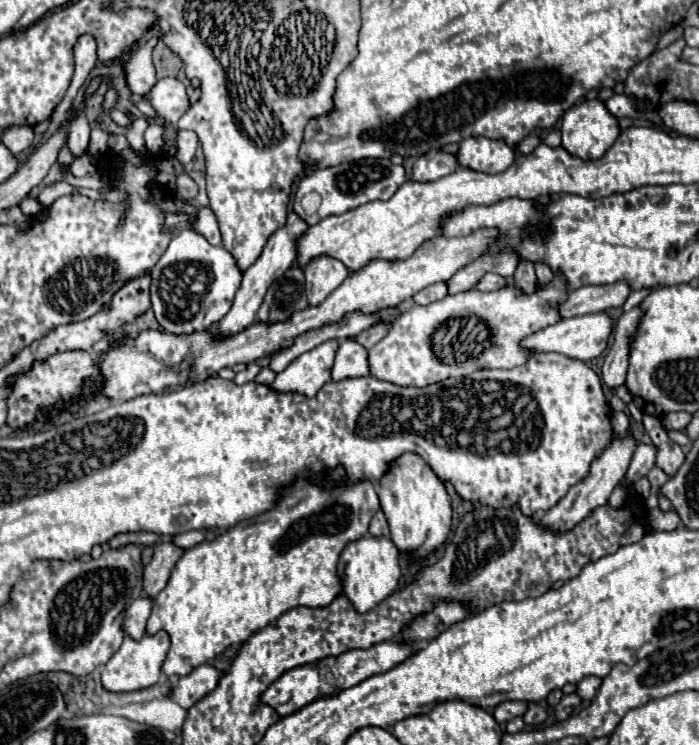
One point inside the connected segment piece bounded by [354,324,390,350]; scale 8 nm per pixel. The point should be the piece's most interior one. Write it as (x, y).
(376, 333)

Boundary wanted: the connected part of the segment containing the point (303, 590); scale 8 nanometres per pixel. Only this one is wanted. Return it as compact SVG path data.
M298 480L284 490L282 498L272 510L252 520L244 520L216 540L202 542L184 552L172 570L168 586L156 596L146 626L146 634L156 634L160 630L170 634L172 646L162 664L162 672L168 678L186 676L196 666L208 664L226 652L232 644L244 644L254 632L276 624L278 618L292 608L324 608L342 592L336 576L340 552L346 548L346 544L368 534L368 522L380 510L378 494L372 482L360 482L344 488L346 490L334 484L318 488Z

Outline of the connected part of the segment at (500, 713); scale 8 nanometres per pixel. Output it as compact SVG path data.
M502 702L502 704L498 704L494 708L494 718L498 722L508 722L508 720L512 720L516 716L524 716L526 708L528 708L526 702Z

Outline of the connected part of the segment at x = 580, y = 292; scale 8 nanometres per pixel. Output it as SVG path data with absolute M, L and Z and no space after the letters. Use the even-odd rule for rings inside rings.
M616 282L612 286L584 286L568 294L566 302L558 306L560 318L572 318L580 314L602 312L606 308L620 308L626 302L630 288L626 282Z

